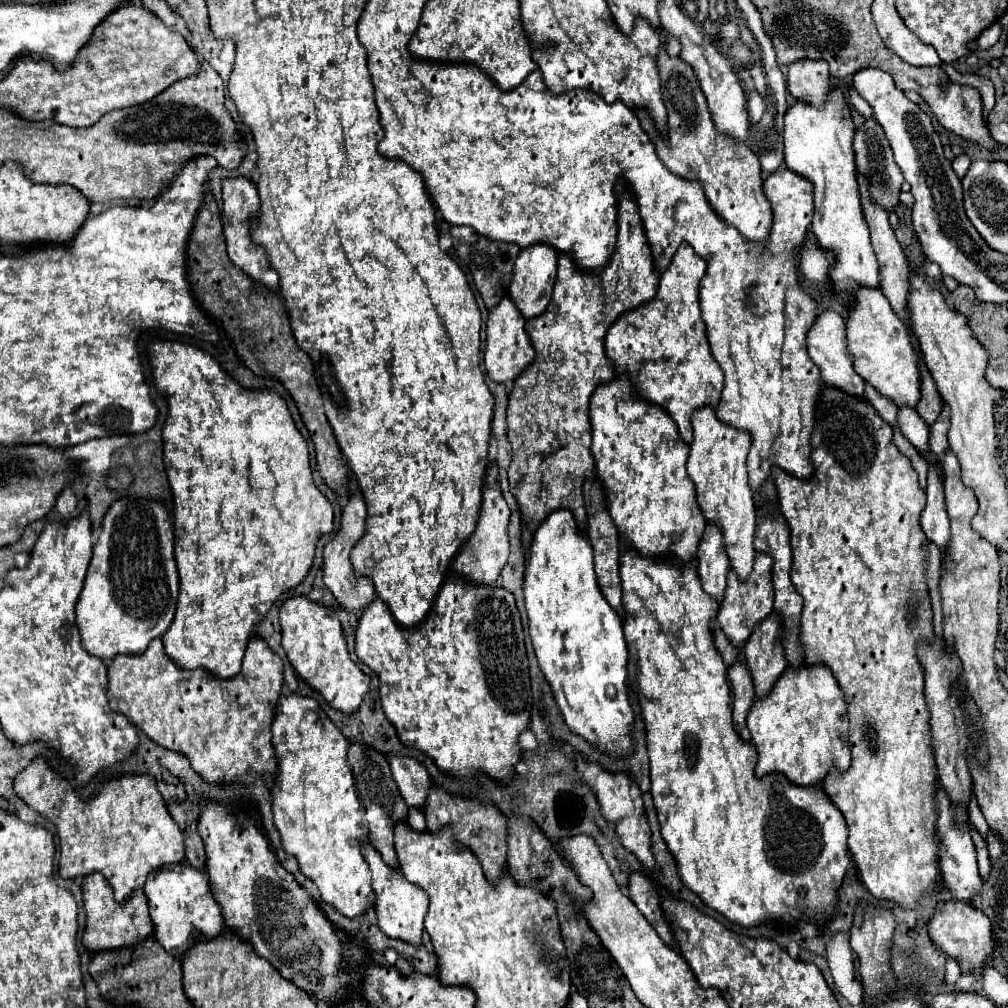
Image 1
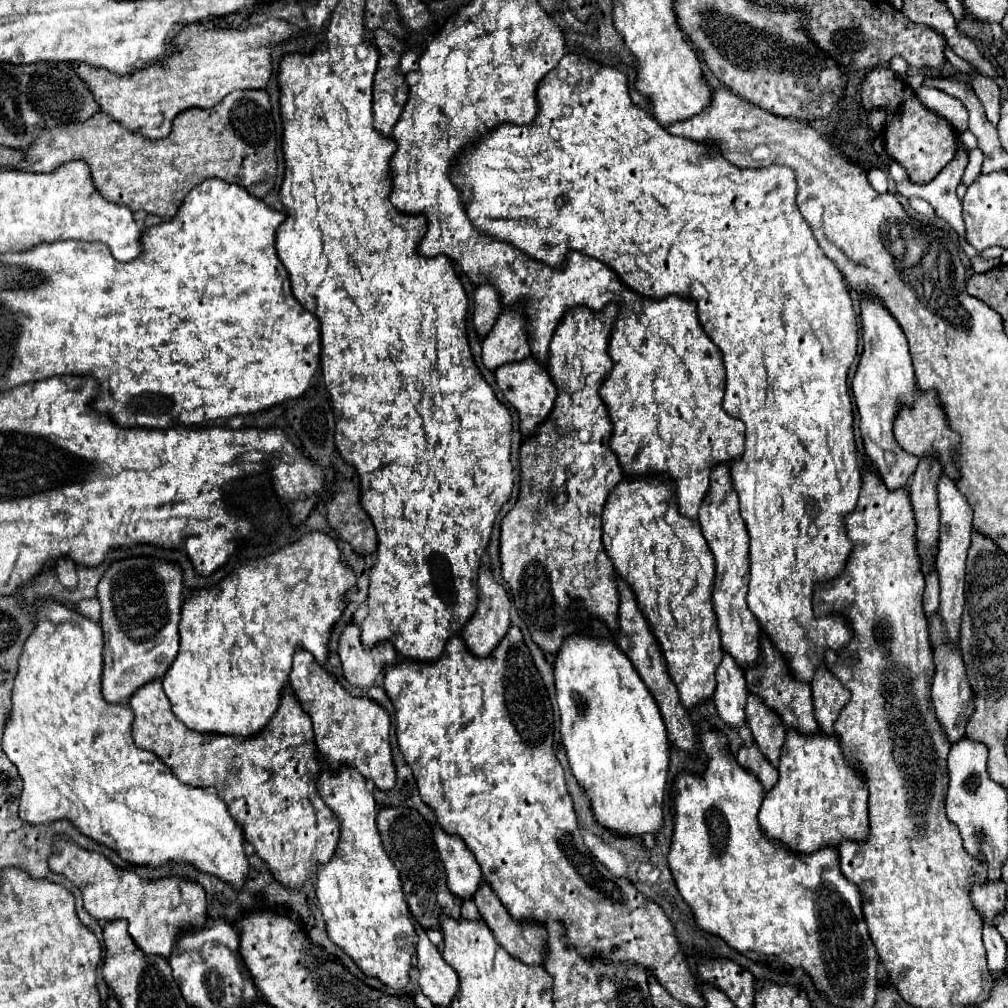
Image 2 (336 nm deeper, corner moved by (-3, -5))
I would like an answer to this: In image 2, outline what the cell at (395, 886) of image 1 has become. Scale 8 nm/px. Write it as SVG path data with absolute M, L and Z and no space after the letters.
M413 919L413 925L419 937L419 943L415 949L417 949L417 961L419 961L417 971L419 971L421 993L427 995L433 1001L433 1005L449 1007L459 987L457 973L445 963L439 949L429 941L425 929L421 929L415 919Z

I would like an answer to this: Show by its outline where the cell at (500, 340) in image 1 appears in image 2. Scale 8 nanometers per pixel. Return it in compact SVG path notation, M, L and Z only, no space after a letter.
M529 355L527 359L519 361L519 363L505 363L501 367L495 369L495 379L499 389L503 391L505 399L517 409L519 419L521 419L521 431L525 437L531 435L531 431L535 431L535 427L545 421L545 417L549 415L553 401L557 399L557 389L547 373L547 369L533 357Z

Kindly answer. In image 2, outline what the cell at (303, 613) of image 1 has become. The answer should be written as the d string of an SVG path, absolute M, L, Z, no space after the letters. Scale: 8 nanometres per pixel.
M303 647L295 649L293 669L289 675L291 687L301 701L305 713L313 719L315 745L327 757L325 763L337 769L341 763L355 767L365 779L371 779L379 789L389 791L395 785L395 767L389 747L389 715L369 697L353 697L343 685L317 663L317 659Z

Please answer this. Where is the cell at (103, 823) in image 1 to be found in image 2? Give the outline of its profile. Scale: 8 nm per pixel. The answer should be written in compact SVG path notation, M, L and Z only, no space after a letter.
M55 839L55 847L49 859L49 867L55 873L65 875L83 893L83 905L87 913L99 921L127 919L129 935L145 955L169 957L171 947L185 927L201 927L207 919L205 891L197 881L183 877L145 879L135 871L115 867L105 855L79 849L69 839Z

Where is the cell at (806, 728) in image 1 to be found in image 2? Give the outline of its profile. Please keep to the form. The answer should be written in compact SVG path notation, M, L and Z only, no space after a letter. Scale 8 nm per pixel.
M787 729L777 771L779 781L765 793L759 809L759 823L769 839L779 839L797 853L813 853L827 845L837 847L841 839L867 837L867 781L845 757L837 735L801 735Z

